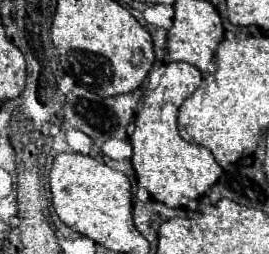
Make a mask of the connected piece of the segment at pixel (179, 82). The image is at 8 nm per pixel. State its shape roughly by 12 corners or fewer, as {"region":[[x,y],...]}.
{"region":[[169,62],[129,138],[141,186],[167,206],[198,200],[223,172],[179,136],[201,72]]}

